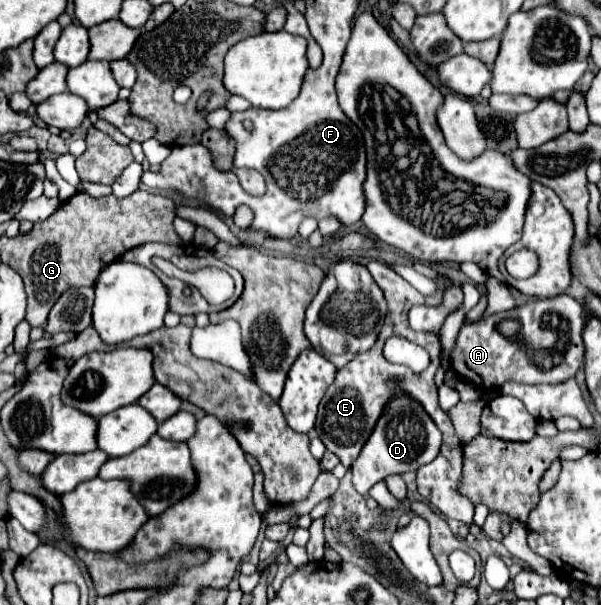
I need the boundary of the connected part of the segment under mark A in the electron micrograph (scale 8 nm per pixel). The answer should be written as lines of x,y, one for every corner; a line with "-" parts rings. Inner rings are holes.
563,293
549,299
529,301
507,313
495,313
477,323
465,323
457,337
457,347
451,353
453,371
471,381
481,389
499,389
507,381
517,381
525,385
535,383
563,383
563,379
575,377
579,367
583,365
583,307
571,295
-
503,321
515,321
517,333
515,337
505,337
499,329
-
555,347
555,367
541,369
535,363
535,355
539,351
551,351

